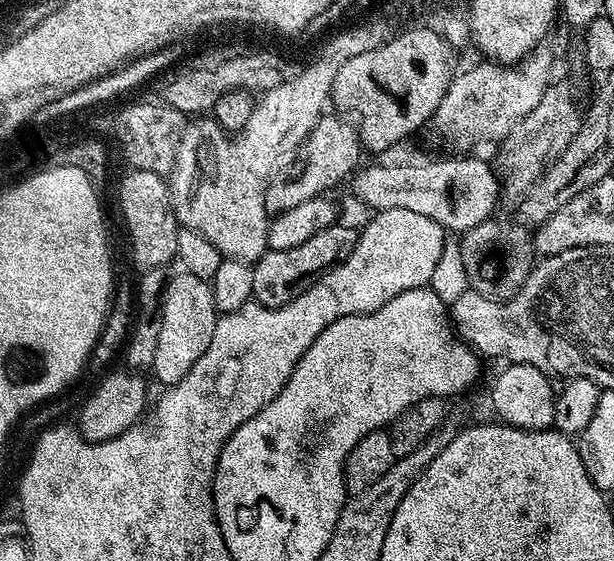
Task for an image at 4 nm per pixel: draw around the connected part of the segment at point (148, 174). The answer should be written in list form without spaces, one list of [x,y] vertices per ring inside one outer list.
[[[129,169],[117,187],[117,203],[121,206],[121,219],[125,222],[125,231],[129,234],[129,247],[133,250],[133,263],[138,272],[144,273],[160,267],[168,268],[169,262],[177,259],[177,232],[179,224],[173,213],[173,203],[169,199],[169,184],[158,172],[144,169]]]

